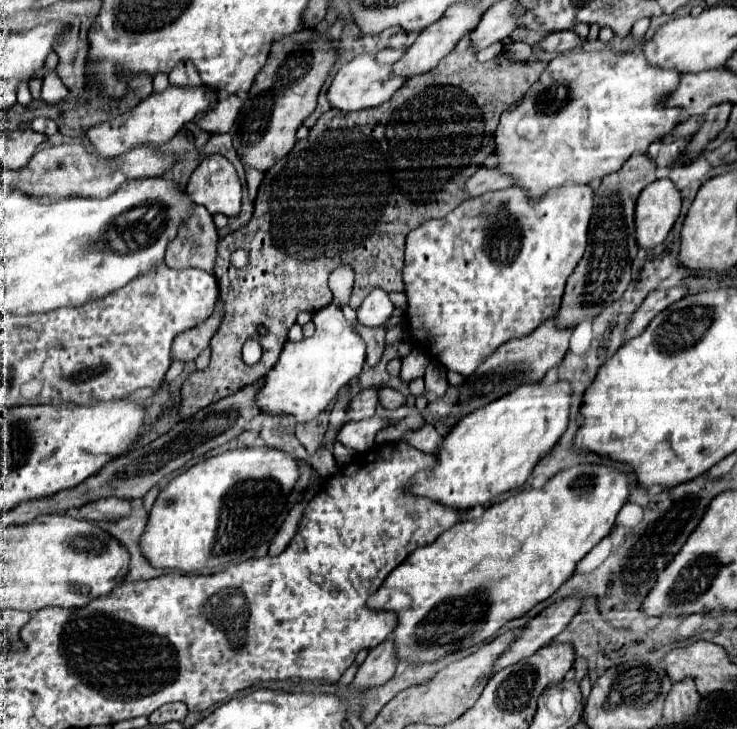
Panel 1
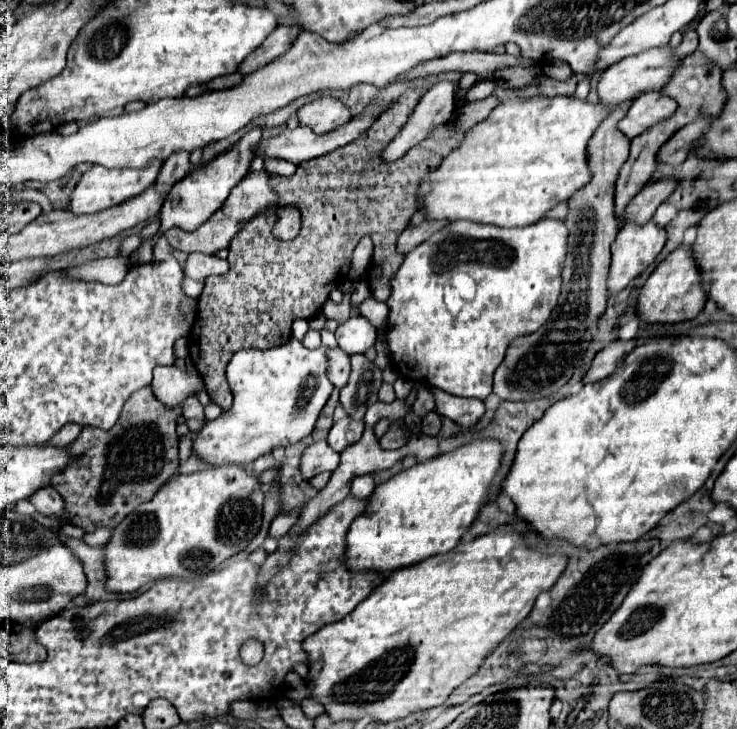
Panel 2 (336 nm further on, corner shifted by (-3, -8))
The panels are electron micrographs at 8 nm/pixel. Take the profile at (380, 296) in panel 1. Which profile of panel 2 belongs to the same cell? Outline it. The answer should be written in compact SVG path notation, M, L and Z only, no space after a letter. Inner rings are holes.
M356 315L350 317L344 325L338 325L336 339L338 339L338 347L348 355L364 353L366 349L374 347L376 327L366 317Z

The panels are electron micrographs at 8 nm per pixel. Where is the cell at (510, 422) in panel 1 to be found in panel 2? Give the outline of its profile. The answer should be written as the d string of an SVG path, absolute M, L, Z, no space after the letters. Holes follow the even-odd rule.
M474 439L454 451L416 463L376 485L366 515L354 521L346 537L350 543L350 567L354 567L354 571L394 571L452 551L486 503L502 457L504 445L498 439Z

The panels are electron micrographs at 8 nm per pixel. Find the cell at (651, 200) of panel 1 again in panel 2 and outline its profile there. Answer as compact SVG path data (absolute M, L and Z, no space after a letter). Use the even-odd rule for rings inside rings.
M648 221L646 225L624 223L612 243L610 265L610 293L622 291L634 277L638 277L662 251L666 243L666 229Z

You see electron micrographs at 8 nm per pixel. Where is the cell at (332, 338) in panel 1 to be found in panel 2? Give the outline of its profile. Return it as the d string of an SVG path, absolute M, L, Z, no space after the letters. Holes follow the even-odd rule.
M290 339L274 349L240 349L232 355L226 375L234 403L218 419L206 421L194 441L194 451L214 465L248 465L276 447L308 437L334 389L326 377L328 357L322 347L306 349Z

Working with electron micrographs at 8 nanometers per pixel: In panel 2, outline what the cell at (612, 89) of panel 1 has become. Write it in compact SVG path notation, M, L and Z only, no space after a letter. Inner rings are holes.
M568 95L556 97L528 97L510 99L500 103L488 119L474 125L462 147L452 151L444 161L440 171L430 175L422 183L420 201L428 219L474 219L478 223L494 223L498 227L526 227L540 221L558 203L564 203L590 181L588 169L588 141L594 129L614 111L612 105L588 103Z

